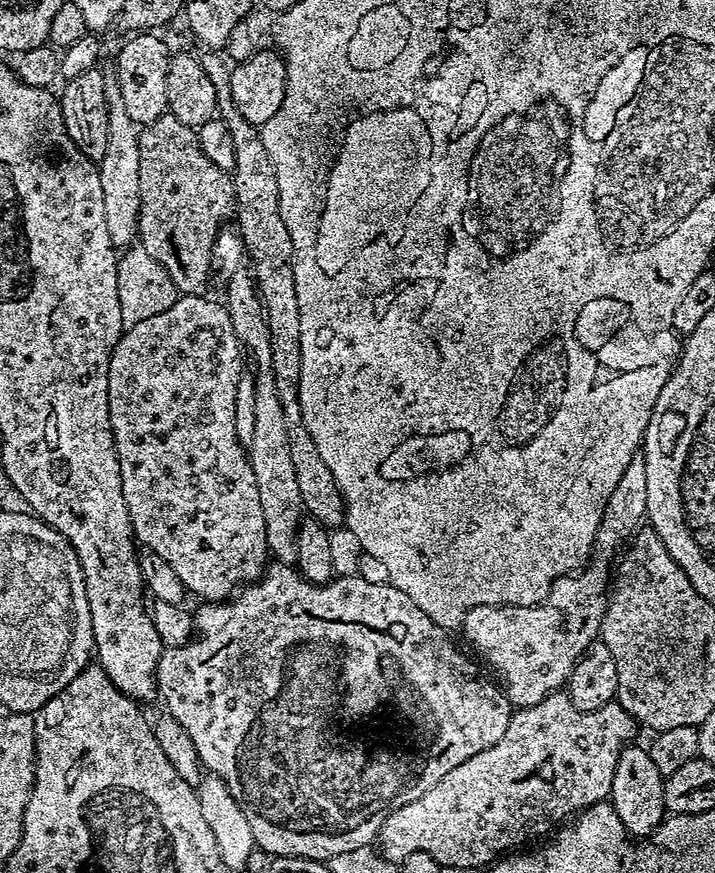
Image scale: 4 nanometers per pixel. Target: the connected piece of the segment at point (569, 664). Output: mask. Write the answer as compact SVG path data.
M637 454L630 466L626 466L626 474L622 474L604 507L594 555L587 564L575 574L555 580L548 597L540 604L480 606L464 616L462 633L472 643L471 651L500 675L502 691L516 708L529 708L561 691L586 649L597 643L610 599L610 565L617 553L641 531L647 514L646 462L643 455Z

